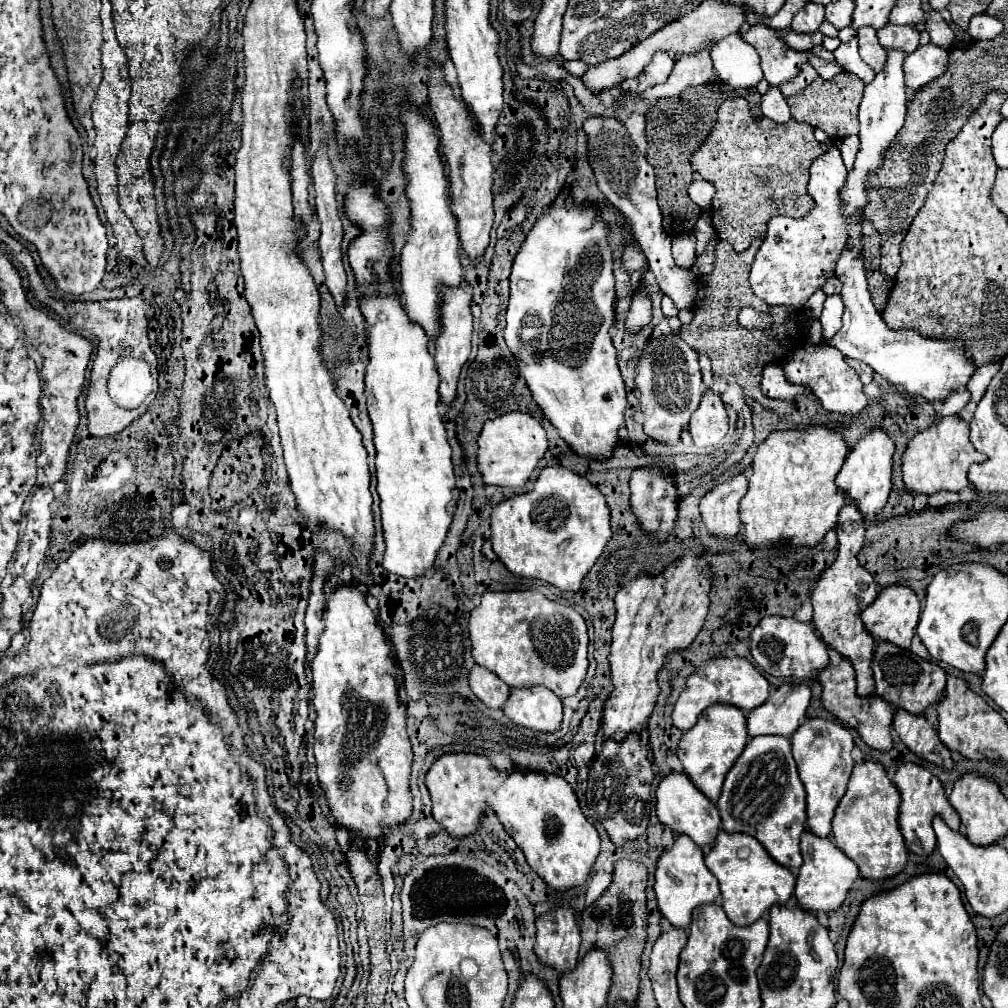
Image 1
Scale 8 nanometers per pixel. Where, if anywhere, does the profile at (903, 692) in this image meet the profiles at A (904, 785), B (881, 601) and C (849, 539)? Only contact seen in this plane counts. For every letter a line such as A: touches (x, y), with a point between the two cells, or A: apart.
A: apart
B: touches (893, 643)
C: touches (871, 667)

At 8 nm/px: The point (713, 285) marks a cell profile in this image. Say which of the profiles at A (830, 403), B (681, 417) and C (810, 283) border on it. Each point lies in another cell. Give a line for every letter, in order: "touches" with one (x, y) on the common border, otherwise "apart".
A: touches (791, 352)
B: touches (688, 343)
C: touches (756, 295)

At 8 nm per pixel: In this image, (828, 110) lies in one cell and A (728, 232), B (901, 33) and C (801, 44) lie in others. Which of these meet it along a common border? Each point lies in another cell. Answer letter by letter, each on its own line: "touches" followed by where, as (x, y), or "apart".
A: touches (804, 122)
B: apart
C: apart

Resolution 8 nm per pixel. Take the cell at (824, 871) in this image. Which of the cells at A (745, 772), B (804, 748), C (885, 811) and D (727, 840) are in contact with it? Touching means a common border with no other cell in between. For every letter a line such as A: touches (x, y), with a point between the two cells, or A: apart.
A: touches (800, 850)
B: touches (817, 835)
C: touches (845, 854)
D: touches (795, 882)

